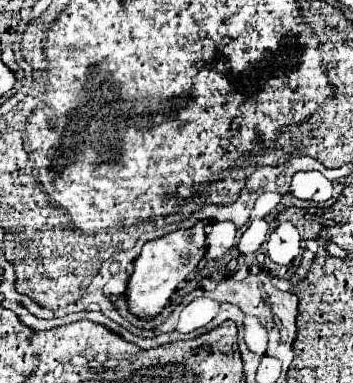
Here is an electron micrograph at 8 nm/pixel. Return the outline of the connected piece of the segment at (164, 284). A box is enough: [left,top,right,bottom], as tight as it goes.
[125,220,207,318]

